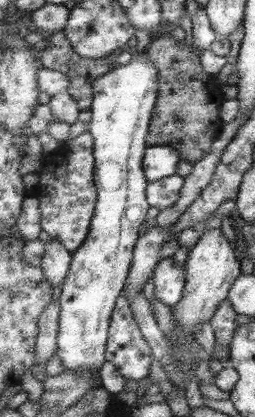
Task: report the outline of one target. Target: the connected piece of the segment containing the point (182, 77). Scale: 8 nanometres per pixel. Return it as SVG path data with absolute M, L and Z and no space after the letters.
M165 24L147 48L150 60L154 60L154 66L162 74L162 94L158 99L158 108L154 111L149 146L177 148L184 160L197 163L212 153L214 143L224 128L224 124L220 124L220 110L227 98L224 98L220 86L216 84L215 74L204 68L200 54L188 46L185 40L176 41L171 36L172 30L174 28Z

